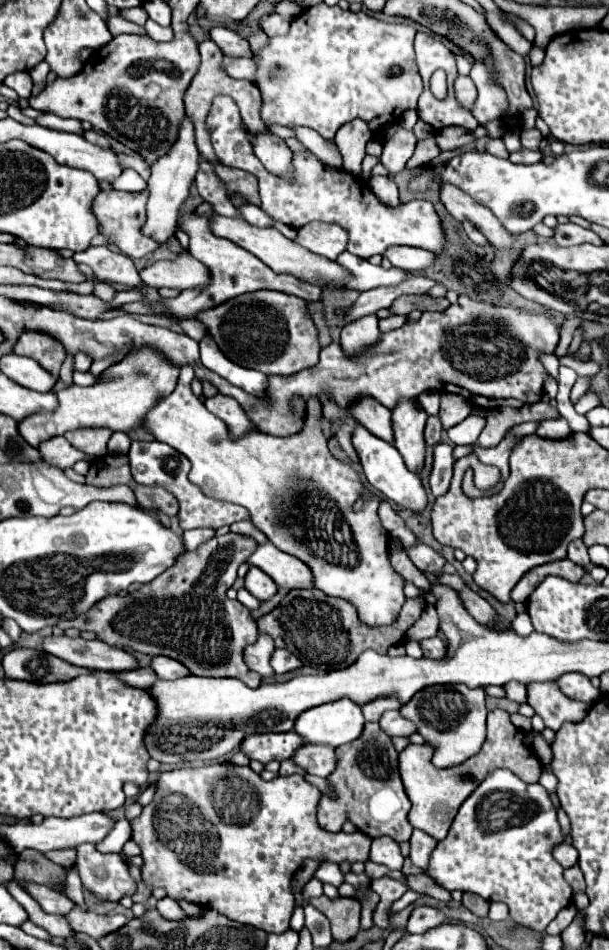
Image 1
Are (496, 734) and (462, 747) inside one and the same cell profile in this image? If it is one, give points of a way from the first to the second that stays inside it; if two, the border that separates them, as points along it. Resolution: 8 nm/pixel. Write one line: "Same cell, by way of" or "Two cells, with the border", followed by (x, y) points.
Two cells, with the border (426, 744), (434, 747), (435, 752), (432, 762), (435, 767), (450, 769), (465, 764), (465, 761), (480, 753), (481, 747), (485, 742), (488, 712)

